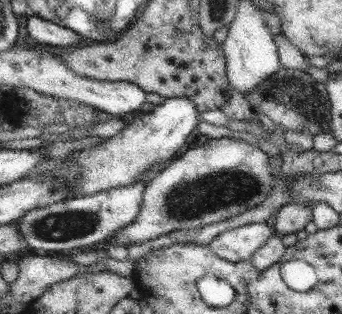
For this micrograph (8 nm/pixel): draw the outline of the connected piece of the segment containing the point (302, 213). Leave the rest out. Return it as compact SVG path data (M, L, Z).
M287 203L272 217L271 222L279 236L303 230L312 220L312 207L308 203Z

